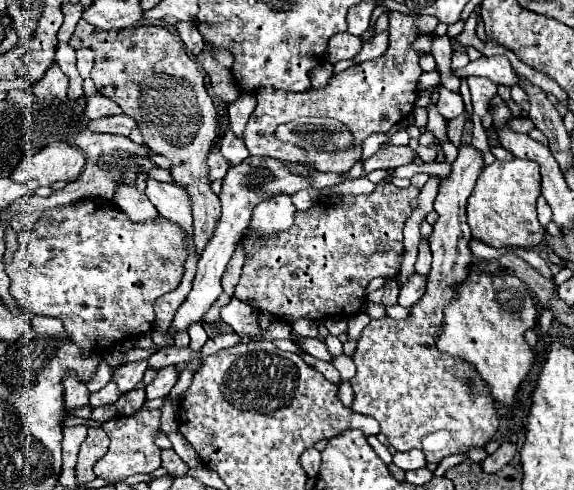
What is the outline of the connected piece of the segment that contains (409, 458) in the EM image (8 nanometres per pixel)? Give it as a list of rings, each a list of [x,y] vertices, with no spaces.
[[[410,449],[410,451],[404,451],[404,453],[396,453],[392,457],[392,463],[398,465],[400,469],[404,469],[404,471],[426,467],[426,459],[424,459],[420,449]]]

